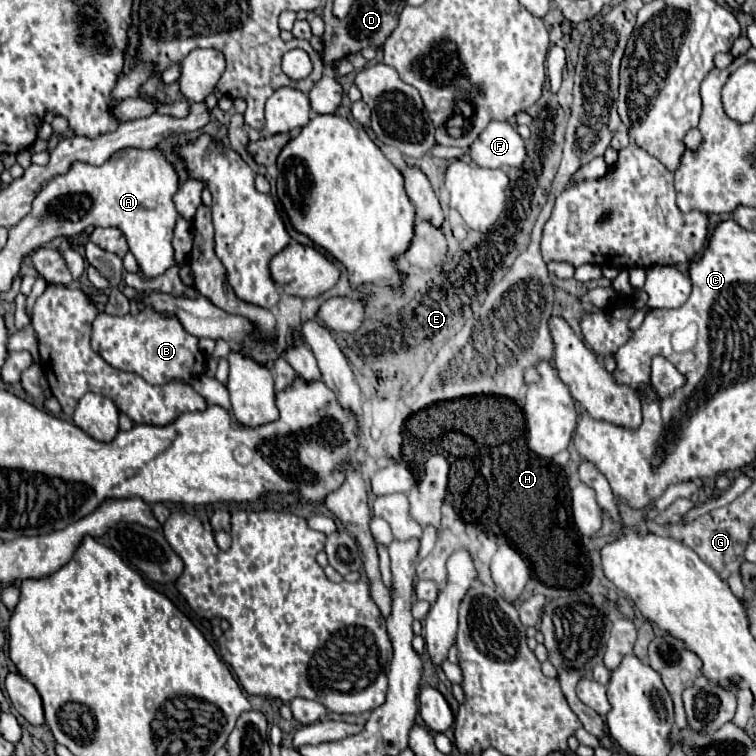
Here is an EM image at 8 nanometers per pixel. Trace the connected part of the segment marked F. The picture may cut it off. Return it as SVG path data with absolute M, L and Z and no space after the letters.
M491 121L471 145L471 159L479 167L521 167L527 159L525 141L507 121Z

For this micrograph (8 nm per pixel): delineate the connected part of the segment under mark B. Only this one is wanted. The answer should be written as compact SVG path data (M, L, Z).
M145 307L137 315L107 315L99 313L93 323L91 347L115 369L141 375L151 385L163 385L171 379L191 381L199 371L203 353L197 347L197 337L187 335L177 319L165 319L153 309Z

